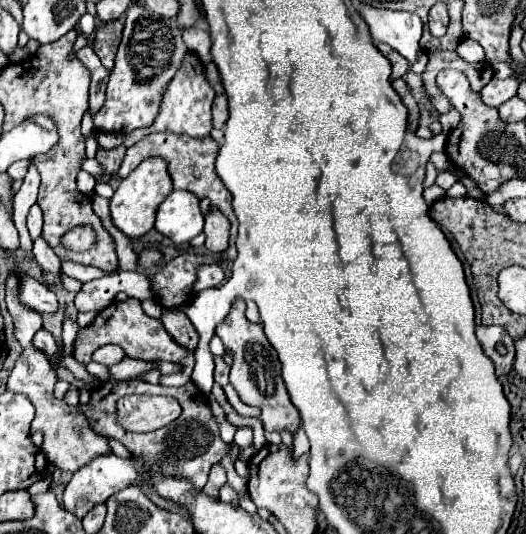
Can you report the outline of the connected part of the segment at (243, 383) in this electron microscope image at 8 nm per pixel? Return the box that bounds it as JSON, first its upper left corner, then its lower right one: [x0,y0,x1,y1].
[215,301,301,431]

